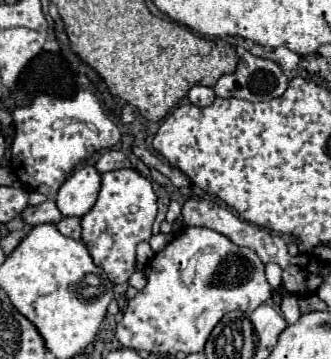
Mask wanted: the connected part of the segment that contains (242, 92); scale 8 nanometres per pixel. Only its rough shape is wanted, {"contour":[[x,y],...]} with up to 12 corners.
{"contour":[[246,51],[214,91],[222,99],[270,101],[288,77]]}

